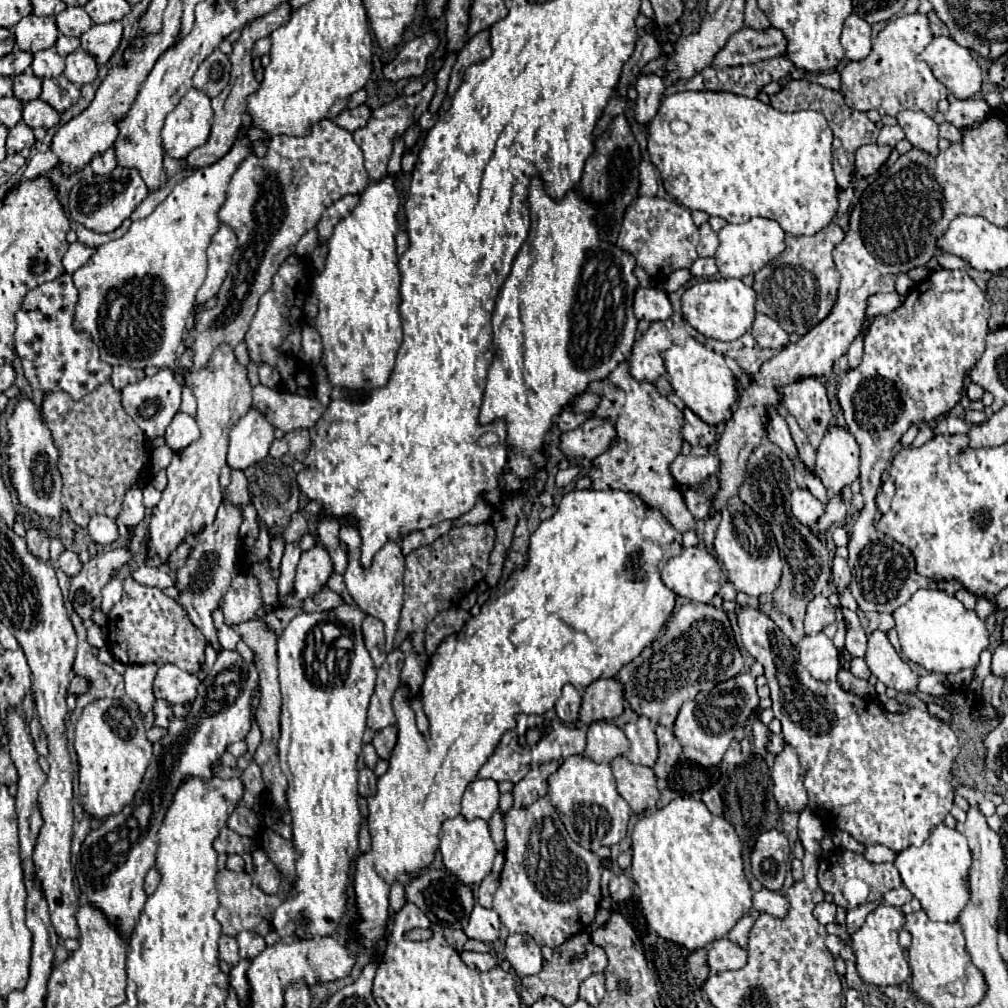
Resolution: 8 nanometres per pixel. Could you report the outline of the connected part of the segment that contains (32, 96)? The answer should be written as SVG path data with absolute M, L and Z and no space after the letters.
M28 68L26 72L12 78L14 80L14 96L22 102L36 100L42 92L42 80Z

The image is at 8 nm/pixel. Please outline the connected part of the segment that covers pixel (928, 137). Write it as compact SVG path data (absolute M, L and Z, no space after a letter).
M904 110L898 112L896 116L898 124L902 126L906 138L914 148L920 148L930 154L938 154L938 124L924 112L914 112L914 110Z

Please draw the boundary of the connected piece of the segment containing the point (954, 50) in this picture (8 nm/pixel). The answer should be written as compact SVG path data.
M936 36L920 58L928 62L934 76L956 98L964 100L980 92L982 70L976 58L968 48L956 44L952 38Z

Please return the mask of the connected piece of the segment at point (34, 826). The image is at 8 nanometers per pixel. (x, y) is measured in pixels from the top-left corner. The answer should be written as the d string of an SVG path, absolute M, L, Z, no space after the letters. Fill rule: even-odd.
M8 708L6 712L6 736L8 736L8 748L10 748L10 756L12 762L18 770L18 794L16 794L16 812L18 812L18 832L20 832L20 858L22 858L22 866L26 876L34 876L34 866L32 866L32 850L36 844L36 836L38 830L42 826L42 816L38 810L38 790L40 786L46 782L46 774L42 772L42 768L38 766L38 754L32 746L32 738L26 732L26 724L24 718L16 712L16 708Z

